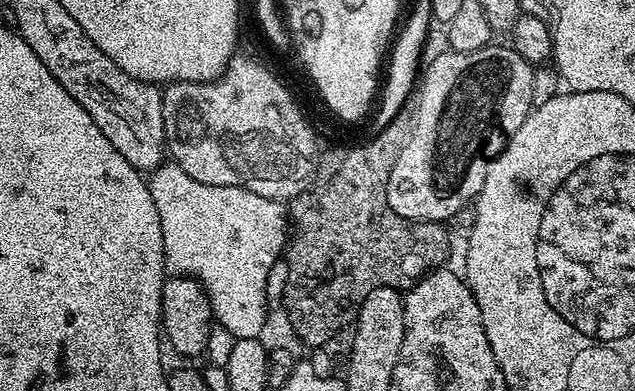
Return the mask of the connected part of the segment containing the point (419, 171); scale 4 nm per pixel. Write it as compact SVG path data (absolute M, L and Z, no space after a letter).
M493 43L487 45L484 49L470 51L469 53L453 53L449 51L439 54L438 59L427 62L426 68L422 73L422 80L418 85L420 102L417 103L416 109L414 108L416 126L406 143L406 147L402 147L402 155L398 155L398 163L394 163L394 171L390 171L390 179L388 180L388 205L398 215L402 215L411 221L451 222L453 217L458 215L458 211L475 202L477 195L482 191L482 183L486 183L486 171L490 167L490 163L507 147L508 140L512 138L514 131L518 131L518 127L522 127L522 123L532 112L534 108L532 103L533 66L522 55L518 55L515 49L507 44L504 45Z

